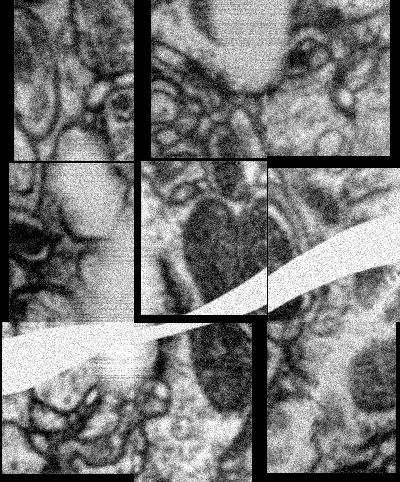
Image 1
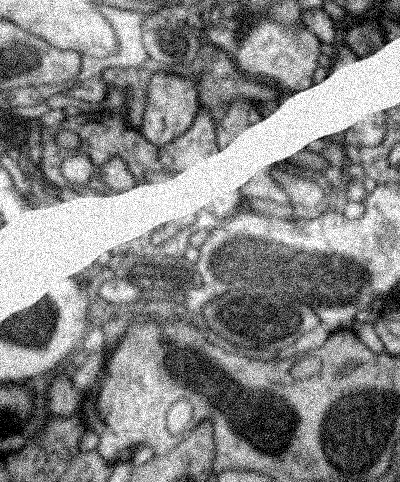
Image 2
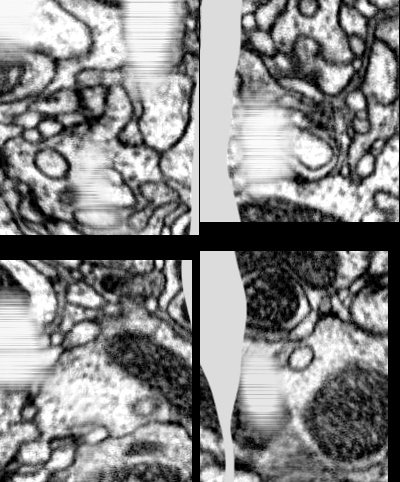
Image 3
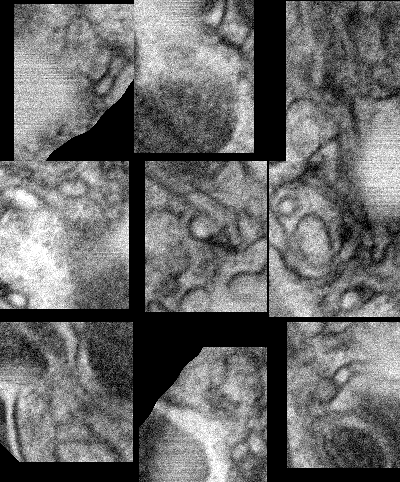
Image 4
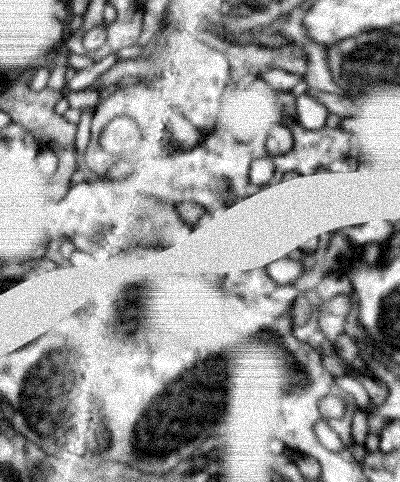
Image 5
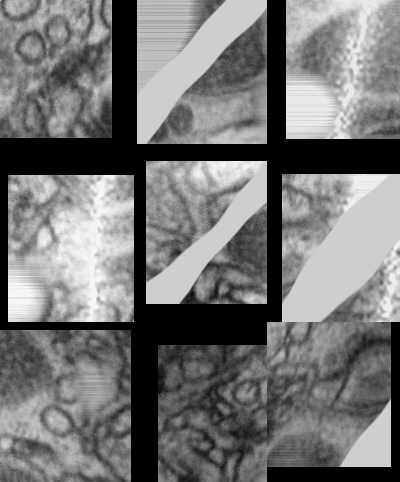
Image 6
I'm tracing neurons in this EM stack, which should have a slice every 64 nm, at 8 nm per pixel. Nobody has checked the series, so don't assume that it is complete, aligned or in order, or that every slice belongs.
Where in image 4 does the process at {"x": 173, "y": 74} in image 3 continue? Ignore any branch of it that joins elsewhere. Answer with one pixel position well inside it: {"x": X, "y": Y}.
{"x": 308, "y": 127}

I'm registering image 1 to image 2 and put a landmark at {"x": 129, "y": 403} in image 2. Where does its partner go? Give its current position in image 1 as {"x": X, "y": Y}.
{"x": 299, "y": 99}

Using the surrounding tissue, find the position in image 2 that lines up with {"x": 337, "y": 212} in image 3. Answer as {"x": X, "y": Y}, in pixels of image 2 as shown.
{"x": 336, "y": 254}

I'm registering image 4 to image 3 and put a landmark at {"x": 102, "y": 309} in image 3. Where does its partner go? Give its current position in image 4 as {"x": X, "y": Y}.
{"x": 102, "y": 206}

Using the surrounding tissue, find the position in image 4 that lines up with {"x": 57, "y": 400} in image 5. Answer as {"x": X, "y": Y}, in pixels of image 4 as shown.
{"x": 193, "y": 122}

